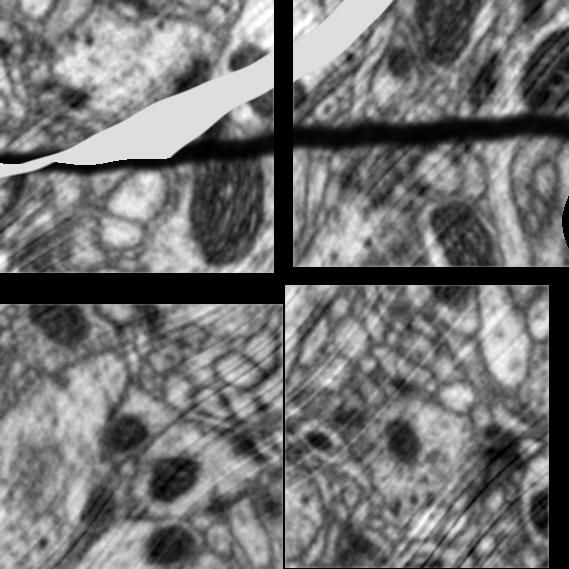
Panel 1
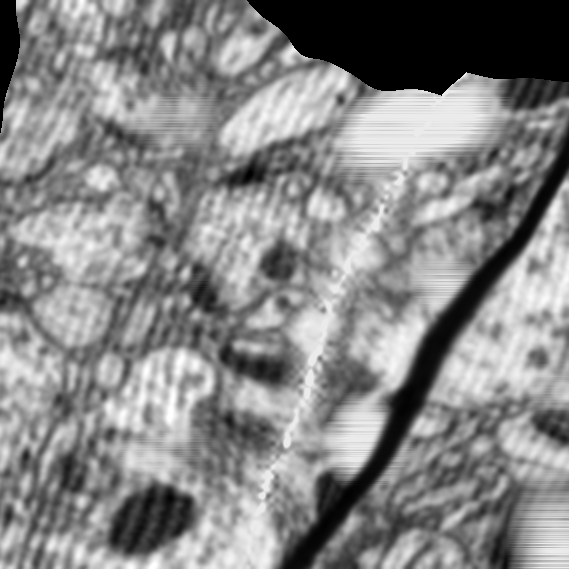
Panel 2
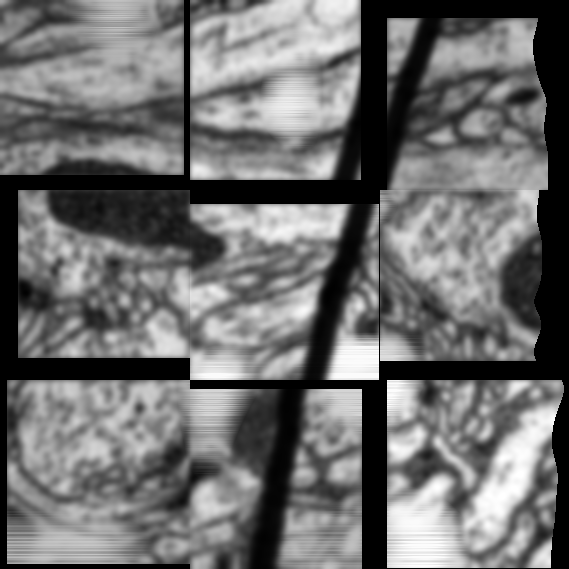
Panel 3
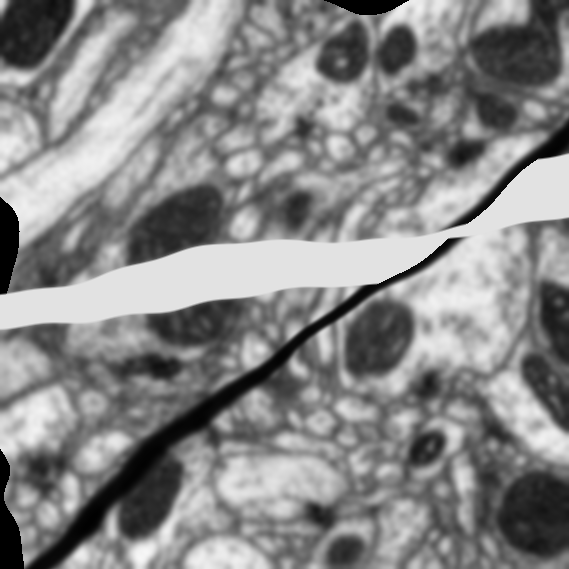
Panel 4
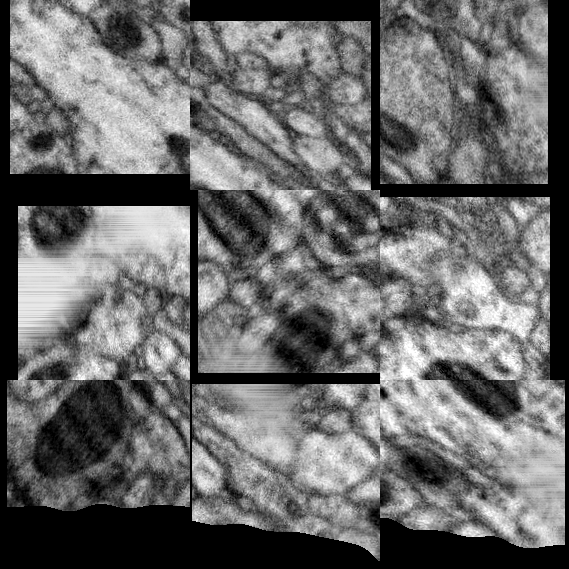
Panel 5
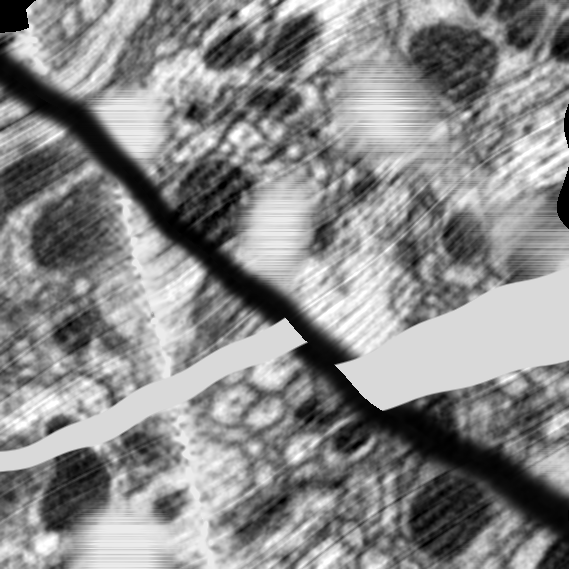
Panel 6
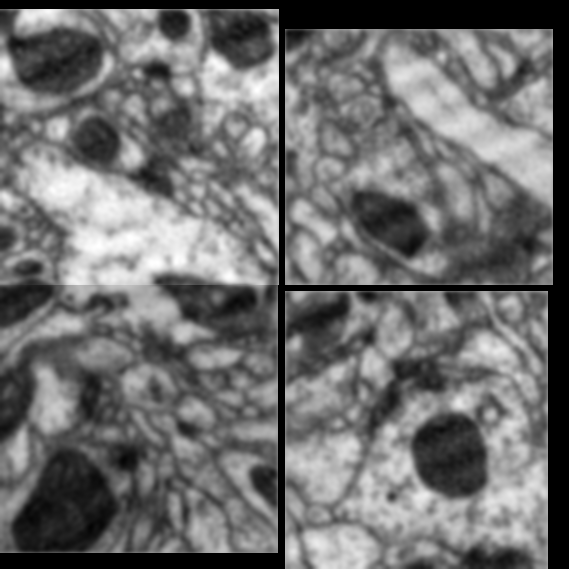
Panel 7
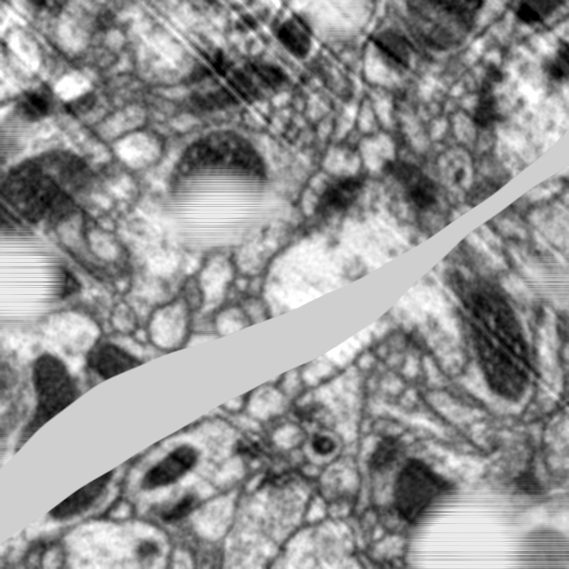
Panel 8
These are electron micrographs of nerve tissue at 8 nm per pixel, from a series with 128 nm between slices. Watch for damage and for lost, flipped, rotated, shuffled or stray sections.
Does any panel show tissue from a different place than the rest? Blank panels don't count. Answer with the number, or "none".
3

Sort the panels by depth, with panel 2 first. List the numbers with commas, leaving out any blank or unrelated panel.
2, 5, 7, 4, 6, 8, 1

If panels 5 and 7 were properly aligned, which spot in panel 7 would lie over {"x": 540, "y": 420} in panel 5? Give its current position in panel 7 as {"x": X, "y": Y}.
{"x": 510, "y": 488}

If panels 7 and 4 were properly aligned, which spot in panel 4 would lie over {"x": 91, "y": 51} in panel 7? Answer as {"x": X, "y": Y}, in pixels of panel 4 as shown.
{"x": 488, "y": 50}

